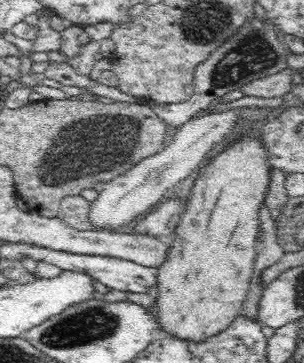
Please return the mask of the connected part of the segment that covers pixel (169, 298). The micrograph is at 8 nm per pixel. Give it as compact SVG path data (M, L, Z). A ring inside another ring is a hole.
M248 135L241 138L236 144L234 143L223 148L220 154L210 159L209 164L204 167L199 166L196 172L197 177L194 179L193 186L190 189L186 208L176 219L173 227L174 232L168 239L167 255L165 255L163 261L155 268L156 281L153 286L157 286L157 295L155 295L155 301L153 303L153 313L155 313L155 315L151 315L152 323L155 323L157 329L166 333L165 335L171 336L171 339L189 343L203 341L204 338L219 333L221 329L224 329L224 327L228 325L228 322L231 321L233 317L239 316L242 313L242 301L244 301L250 289L250 277L254 258L256 256L255 244L253 244L253 241L255 241L255 228L259 228L257 218L258 205L263 203L263 187L265 187L265 183L267 183L267 161L265 161L265 154L263 154L263 150L259 148L258 143Z

